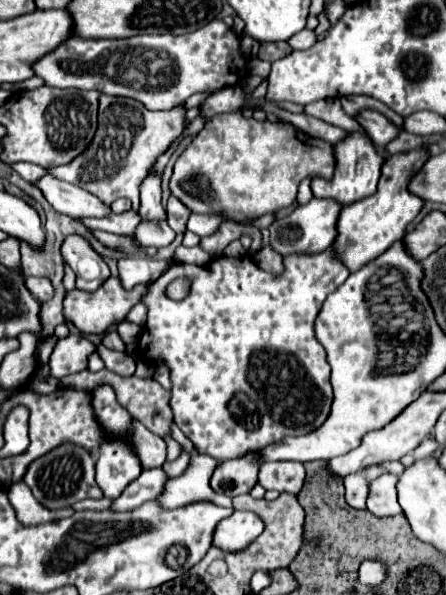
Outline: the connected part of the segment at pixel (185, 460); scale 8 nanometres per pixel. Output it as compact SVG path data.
M183 450L181 452L181 456L177 458L177 460L173 460L173 462L165 462L163 464L163 470L165 472L169 472L169 476L181 476L187 468L189 468L189 462L191 462L191 454L187 452L187 450Z

